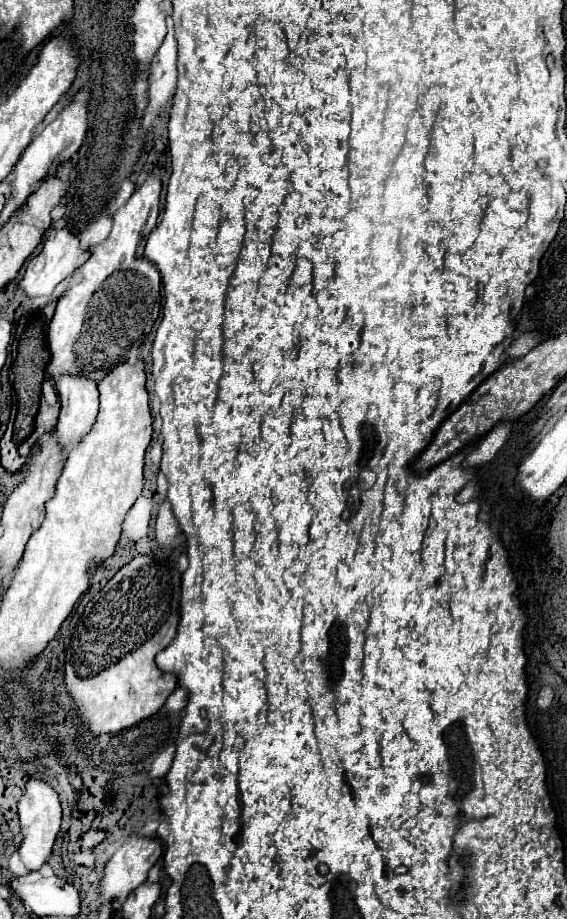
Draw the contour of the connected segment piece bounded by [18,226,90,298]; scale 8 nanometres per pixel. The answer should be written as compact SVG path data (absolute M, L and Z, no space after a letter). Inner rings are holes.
M64 226L62 230L54 232L54 236L48 236L46 242L42 244L42 248L38 250L36 256L32 256L28 262L26 262L26 274L20 282L20 290L30 296L30 298L36 298L36 296L50 296L54 292L54 288L66 278L70 276L78 266L82 266L86 260L88 260L90 252L88 250L82 250L80 248L80 238L72 232L70 226Z

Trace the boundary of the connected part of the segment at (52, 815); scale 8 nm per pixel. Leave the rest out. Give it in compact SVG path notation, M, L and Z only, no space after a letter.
M30 778L26 788L24 788L24 794L18 802L18 816L20 816L20 824L22 824L22 834L24 834L24 842L18 850L20 858L28 870L40 870L40 866L52 854L52 844L54 844L56 834L60 830L62 808L60 808L58 792L46 780Z

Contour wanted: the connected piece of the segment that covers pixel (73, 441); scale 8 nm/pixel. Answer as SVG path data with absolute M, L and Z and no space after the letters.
M60 374L56 378L56 388L58 394L62 396L62 410L60 410L60 418L58 418L58 438L62 440L62 448L70 450L72 446L76 446L82 436L86 432L90 432L96 412L98 412L98 388L96 388L96 380L86 378L84 374Z

